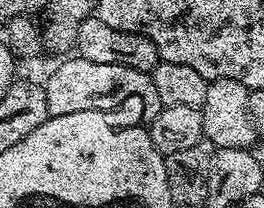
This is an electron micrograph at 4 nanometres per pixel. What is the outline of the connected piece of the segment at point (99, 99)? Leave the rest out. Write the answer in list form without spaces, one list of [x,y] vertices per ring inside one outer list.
[[[65,57],[61,64],[58,65],[57,68],[54,69],[53,72],[49,75],[49,80],[44,80],[43,86],[45,88],[45,92],[47,93],[47,109],[49,110],[50,115],[66,115],[67,113],[87,113],[88,111],[103,111],[106,113],[113,113],[113,110],[116,107],[121,107],[124,105],[128,99],[133,99],[137,95],[137,99],[141,102],[141,115],[145,118],[145,121],[151,121],[155,118],[157,114],[162,109],[161,102],[159,101],[159,93],[155,93],[155,85],[153,84],[152,78],[146,72],[140,71],[139,69],[127,69],[127,65],[99,65],[96,61],[87,61],[86,59],[82,59],[80,57]]]

